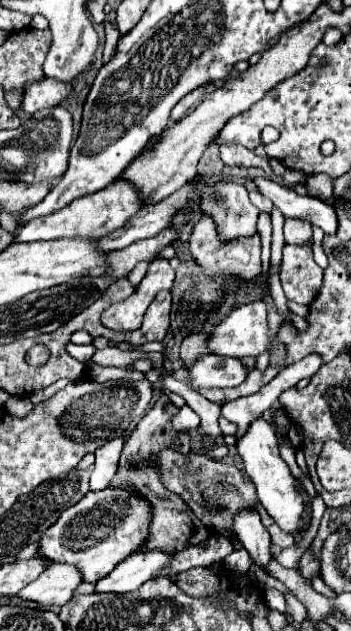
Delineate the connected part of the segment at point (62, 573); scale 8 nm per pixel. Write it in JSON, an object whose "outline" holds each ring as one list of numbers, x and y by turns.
{"outline":[[51,564,37,580,19,590,17,598,37,602,41,608,63,606,73,598,73,590,83,582,81,574,69,564]]}

